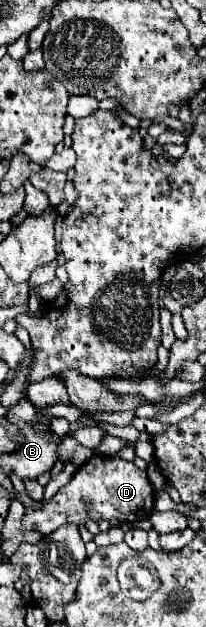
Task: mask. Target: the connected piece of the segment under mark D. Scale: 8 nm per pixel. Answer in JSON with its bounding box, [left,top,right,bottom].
[23,454,155,534]

